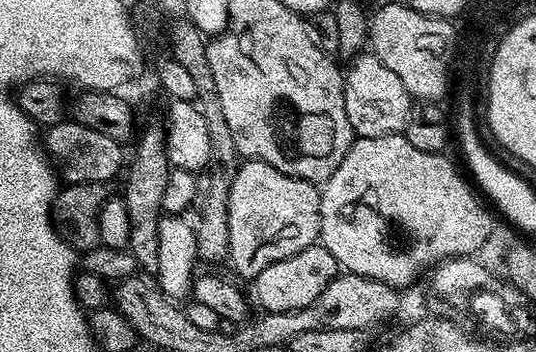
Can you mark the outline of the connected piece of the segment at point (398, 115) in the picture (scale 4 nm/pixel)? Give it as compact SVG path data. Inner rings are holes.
M372 51L358 53L348 65L343 73L345 106L354 134L357 137L382 137L388 133L401 133L409 118L411 98L399 75L390 71L387 63L380 61Z

